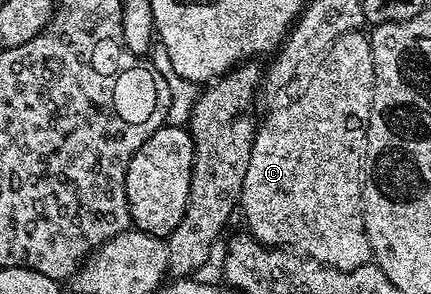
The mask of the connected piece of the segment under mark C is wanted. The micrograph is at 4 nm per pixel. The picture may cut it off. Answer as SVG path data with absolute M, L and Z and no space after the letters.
M355 30L334 40L316 68L308 87L293 102L259 123L238 206L242 214L244 210L247 233L264 245L295 250L335 270L353 270L370 262L364 227L364 176L376 73L369 35Z

